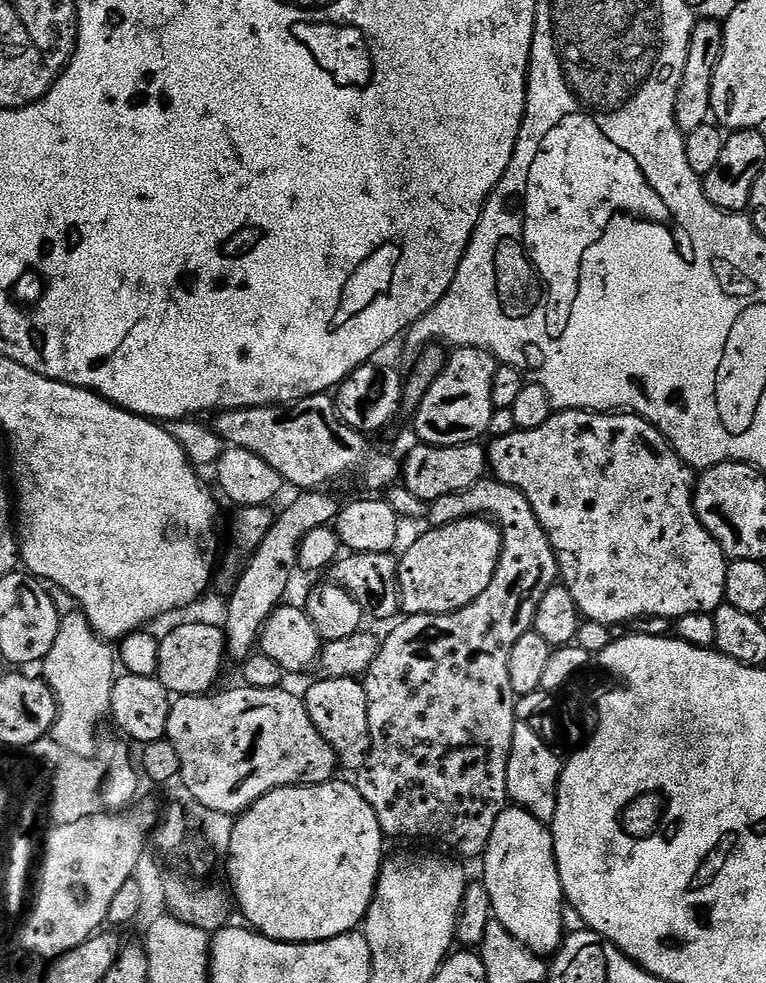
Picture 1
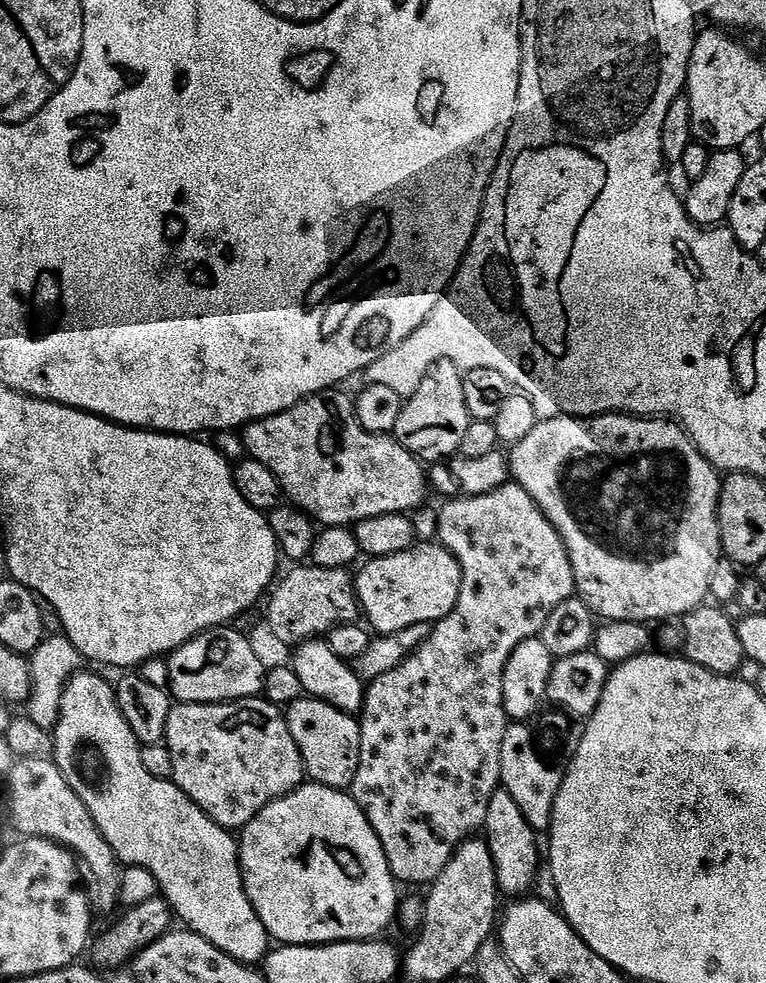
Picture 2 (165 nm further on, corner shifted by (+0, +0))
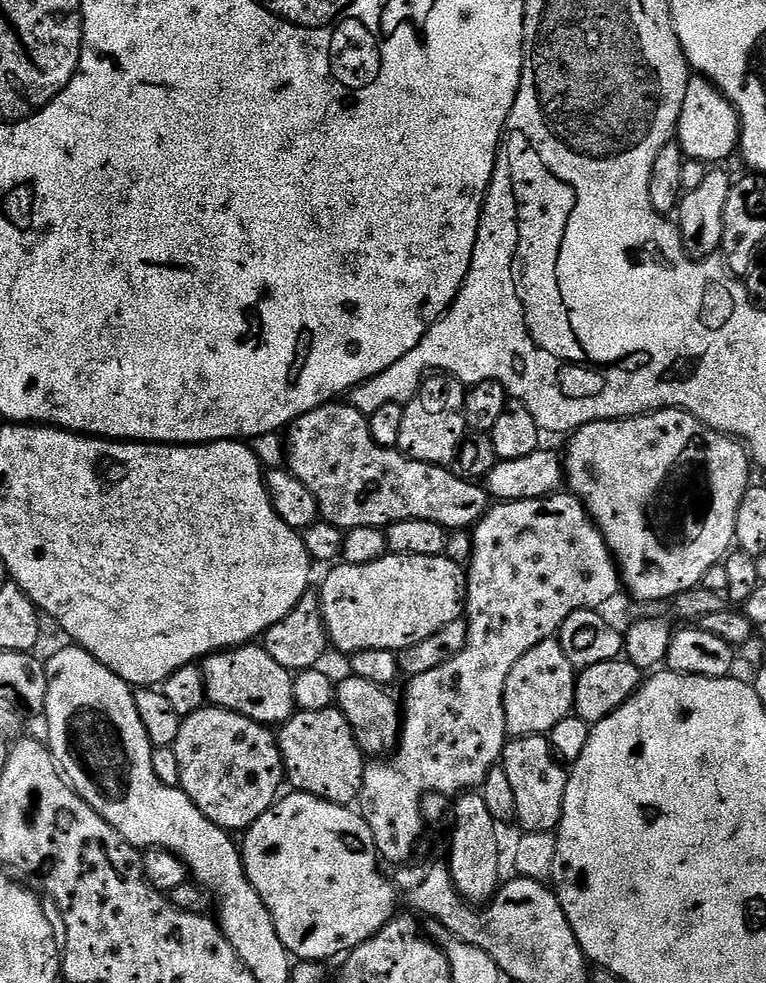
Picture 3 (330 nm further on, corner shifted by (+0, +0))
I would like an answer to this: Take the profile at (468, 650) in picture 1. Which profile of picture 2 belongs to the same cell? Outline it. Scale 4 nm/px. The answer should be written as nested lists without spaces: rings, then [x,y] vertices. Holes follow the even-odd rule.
[[[518,483],[503,484],[498,490],[481,496],[457,495],[457,500],[449,502],[445,508],[439,509],[438,540],[448,551],[453,552],[460,569],[464,571],[460,597],[454,610],[446,618],[437,620],[430,638],[416,651],[415,656],[406,658],[402,666],[394,666],[390,674],[382,674],[382,678],[371,681],[364,693],[364,711],[359,717],[360,733],[362,734],[362,758],[358,766],[358,774],[354,778],[350,794],[358,802],[360,809],[366,814],[370,826],[374,826],[374,834],[382,842],[382,850],[386,850],[386,862],[390,862],[390,870],[401,885],[424,884],[431,886],[443,874],[457,848],[467,840],[473,839],[483,829],[486,814],[490,810],[490,798],[501,791],[500,771],[502,770],[502,738],[506,738],[506,730],[510,723],[504,705],[502,682],[506,674],[506,662],[510,662],[510,654],[518,650],[518,646],[527,640],[537,639],[546,626],[546,618],[562,602],[573,599],[576,592],[576,579],[572,563],[568,557],[562,538],[554,530],[552,523],[542,514],[542,510],[526,494],[526,490]]]

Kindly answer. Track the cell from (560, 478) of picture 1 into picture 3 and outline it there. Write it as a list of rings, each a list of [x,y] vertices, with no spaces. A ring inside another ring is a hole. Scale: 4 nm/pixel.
[[[661,408],[655,412],[646,412],[642,416],[630,416],[627,420],[599,420],[583,424],[571,433],[569,440],[572,441],[568,444],[568,453],[563,453],[562,456],[567,491],[584,505],[584,509],[592,518],[592,523],[608,543],[608,549],[612,552],[612,559],[616,562],[623,587],[626,592],[628,588],[629,594],[634,599],[671,601],[686,590],[701,587],[706,578],[706,570],[721,563],[728,553],[733,551],[738,506],[742,506],[742,498],[750,487],[750,480],[748,480],[750,457],[739,440],[723,436],[721,432],[715,432],[713,428],[708,428],[701,420],[680,408]]]

